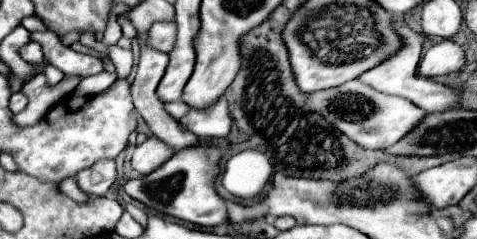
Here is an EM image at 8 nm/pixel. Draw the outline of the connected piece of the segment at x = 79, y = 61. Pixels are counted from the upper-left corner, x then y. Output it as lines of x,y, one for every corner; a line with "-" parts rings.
51,30
31,32
31,40
41,44
41,48
45,52
45,58
49,60
49,64
53,64
55,68
59,68
65,76
87,78
87,76
103,72
103,62
99,58
75,52
73,48
61,44
59,38

